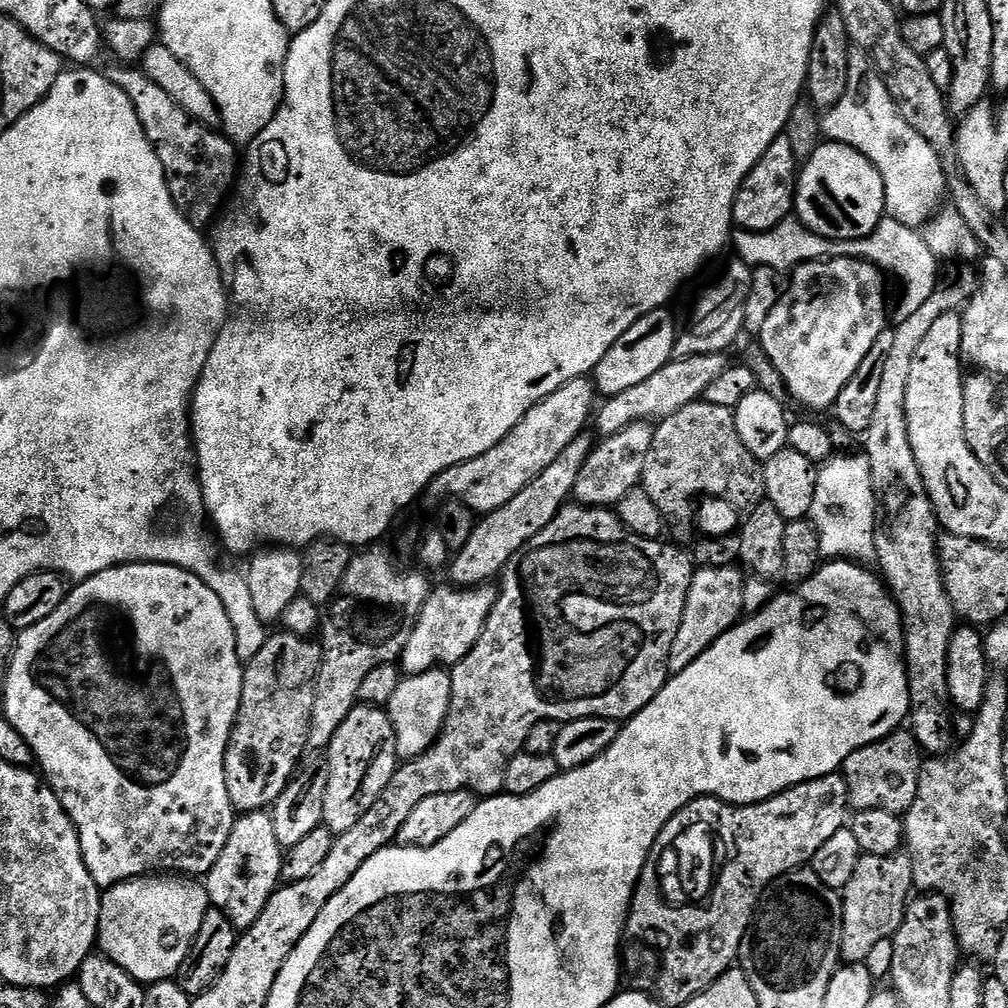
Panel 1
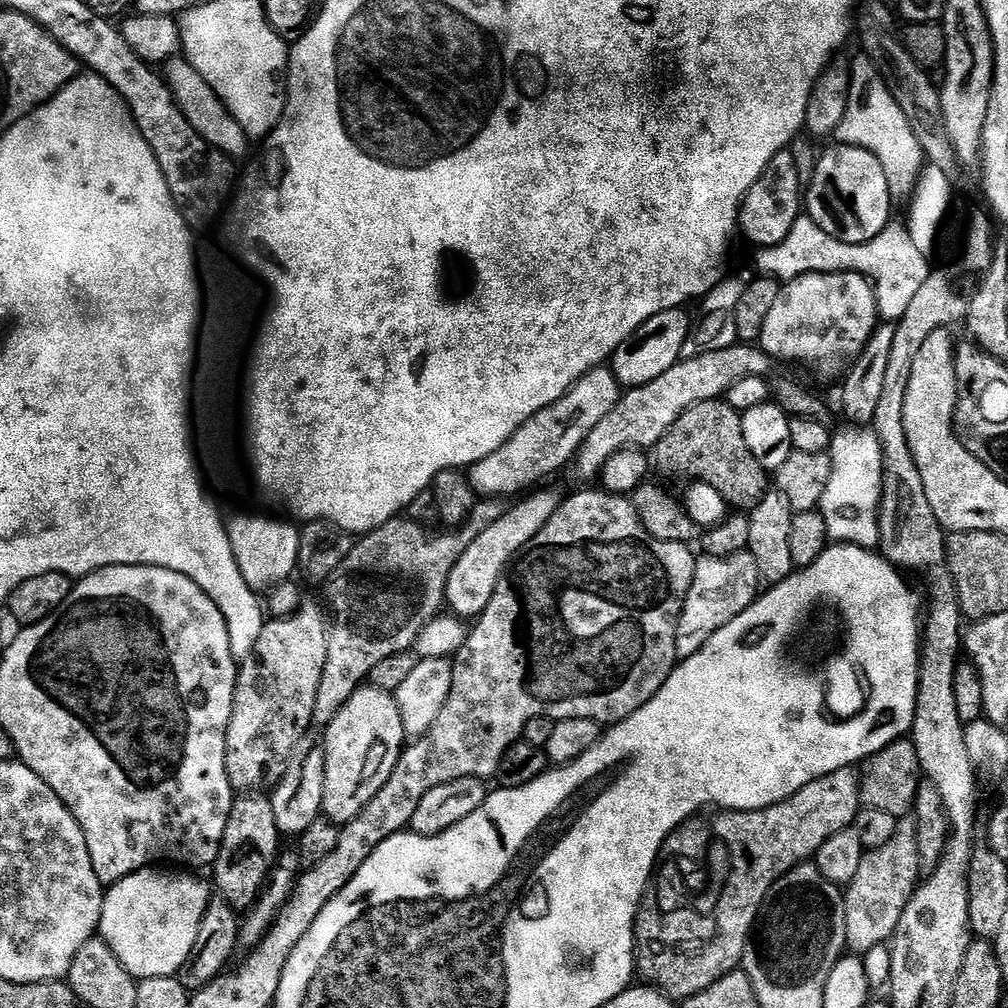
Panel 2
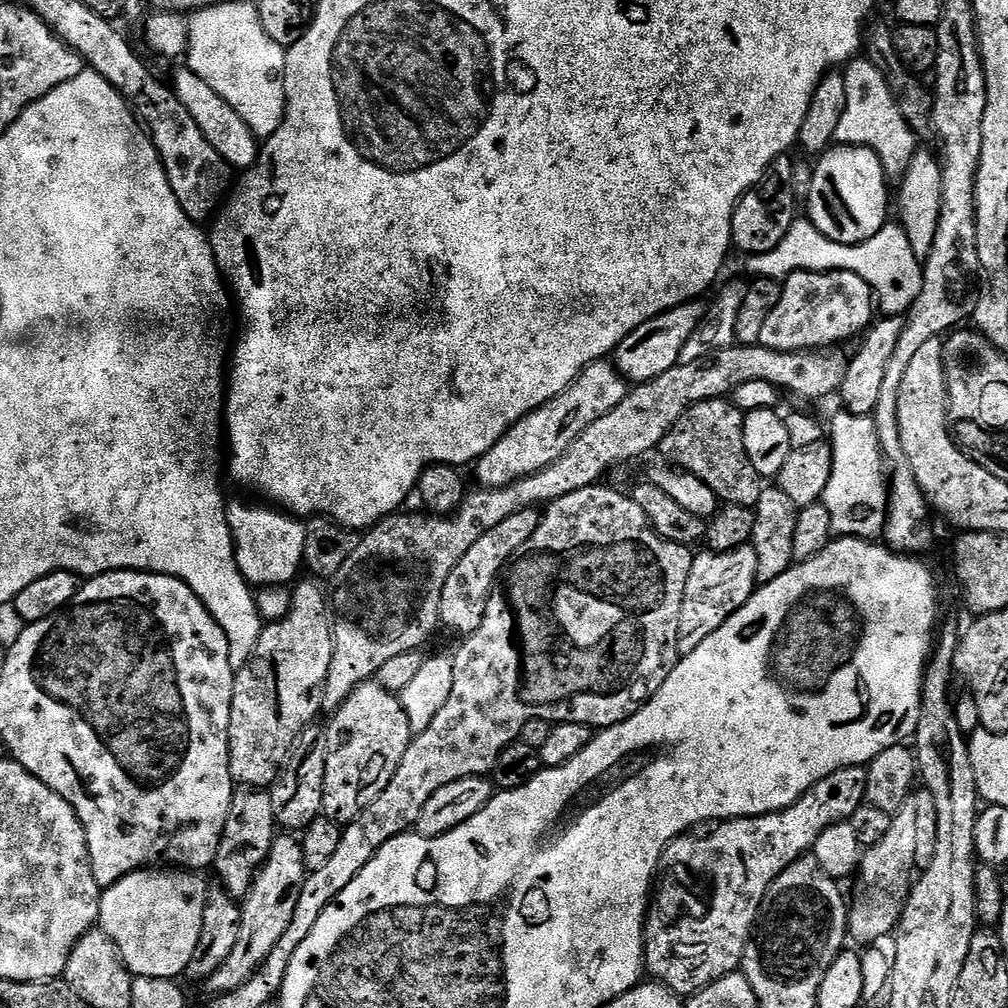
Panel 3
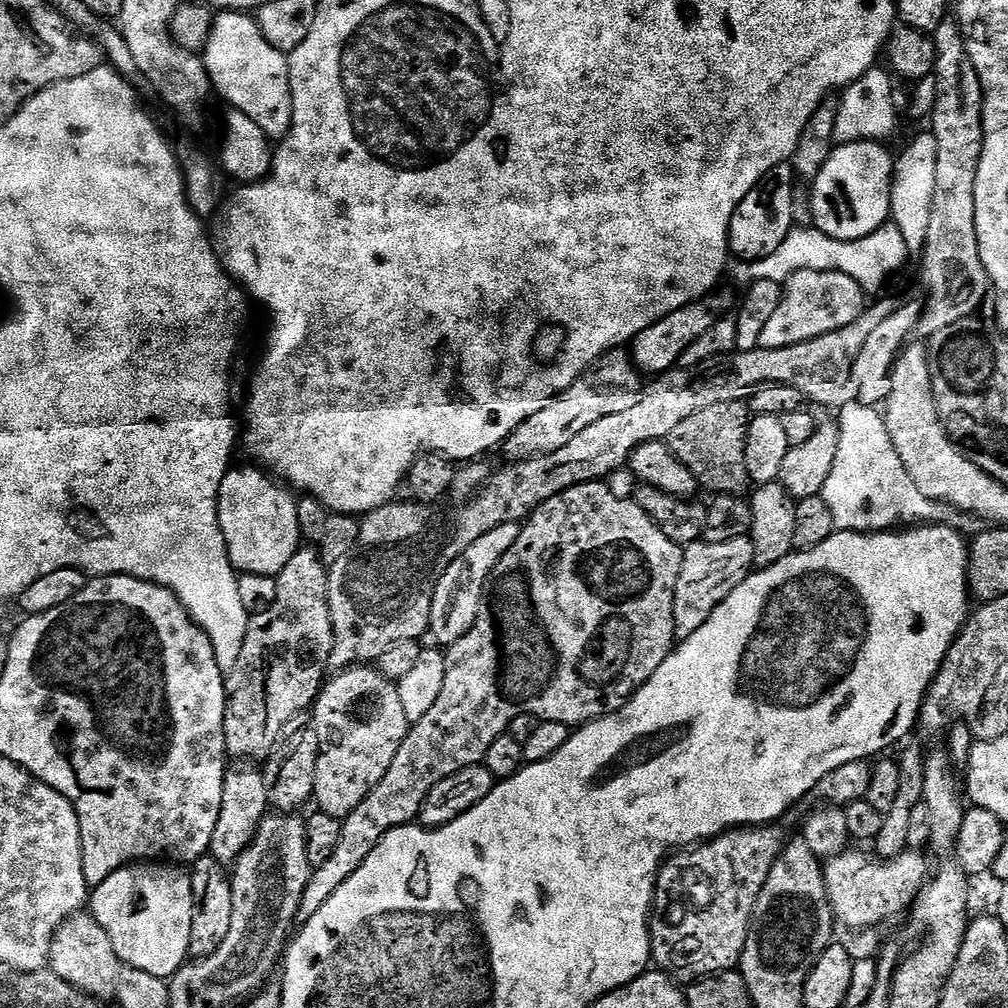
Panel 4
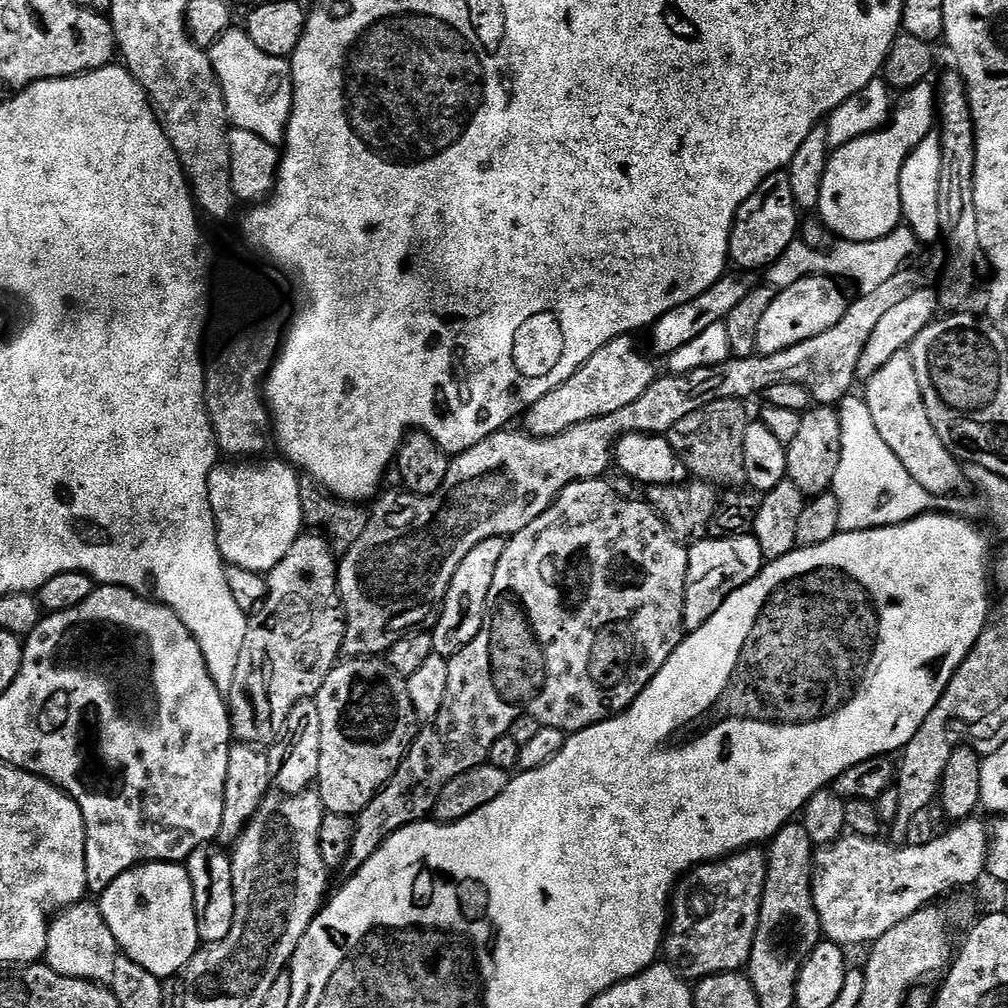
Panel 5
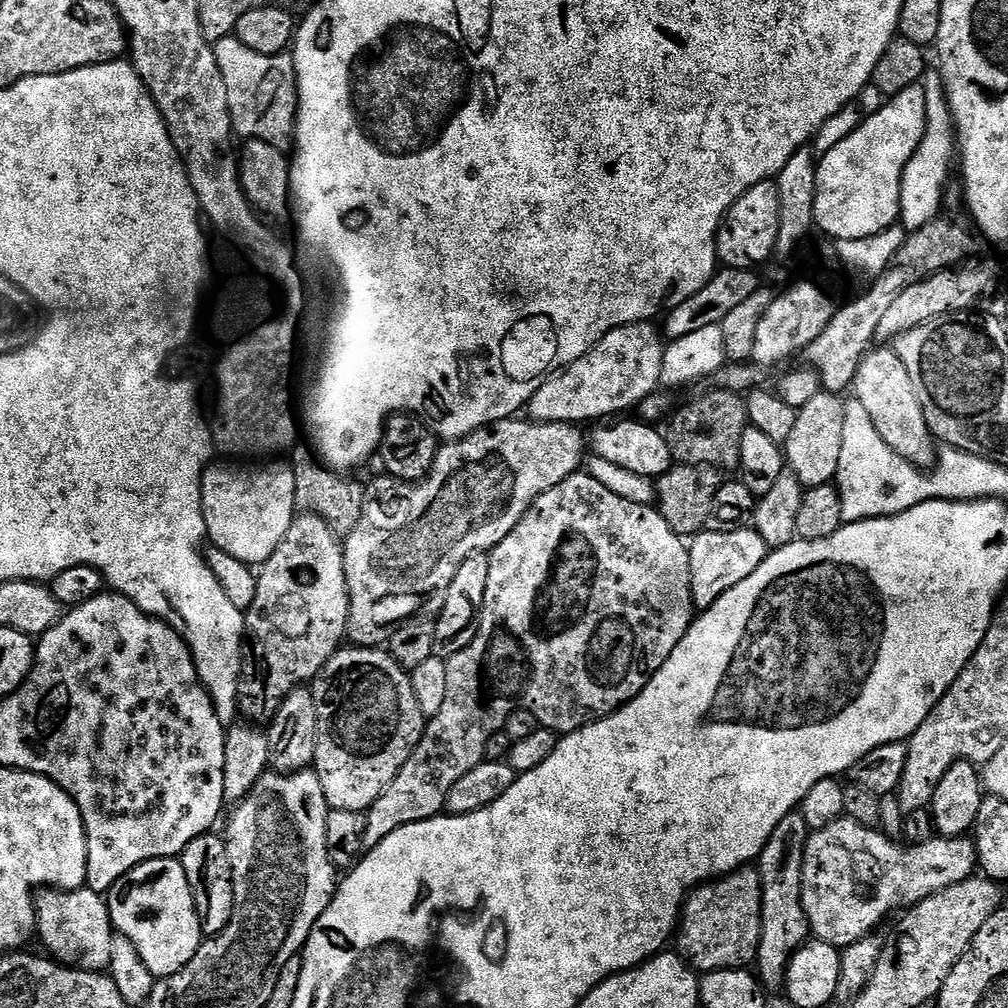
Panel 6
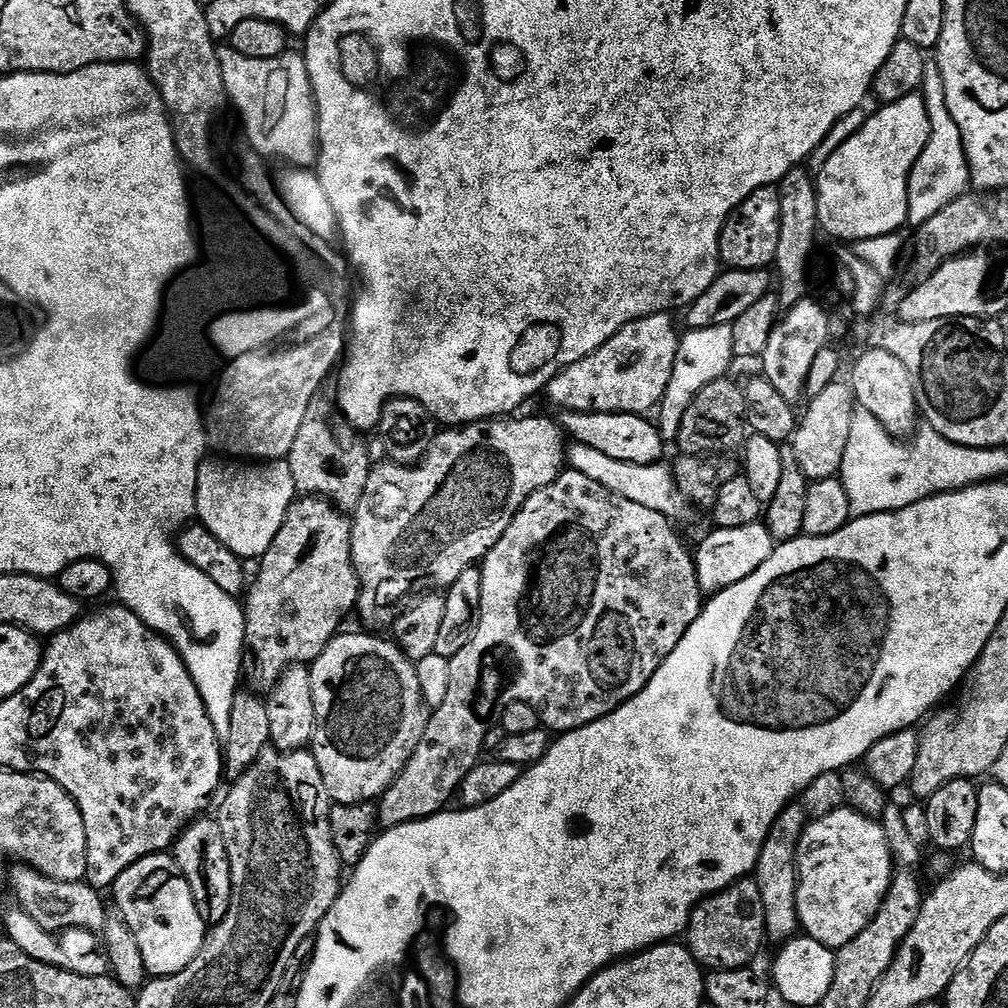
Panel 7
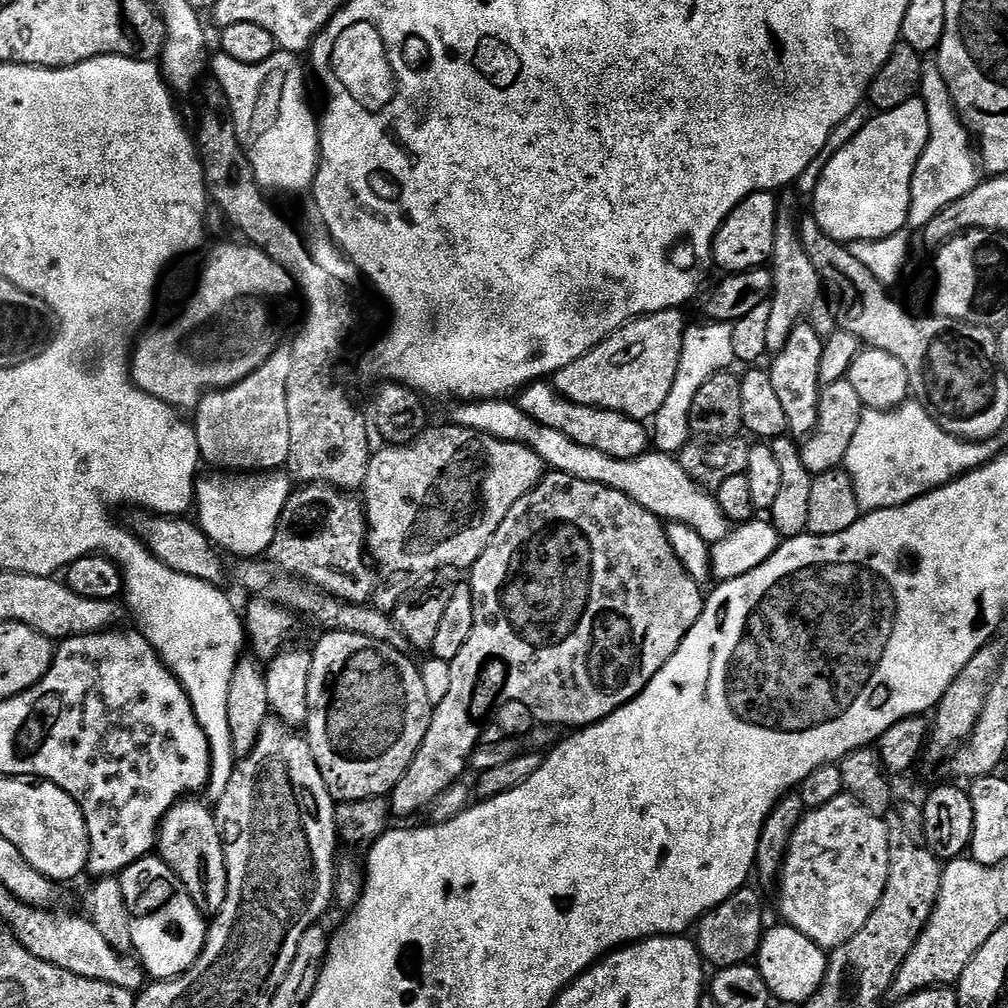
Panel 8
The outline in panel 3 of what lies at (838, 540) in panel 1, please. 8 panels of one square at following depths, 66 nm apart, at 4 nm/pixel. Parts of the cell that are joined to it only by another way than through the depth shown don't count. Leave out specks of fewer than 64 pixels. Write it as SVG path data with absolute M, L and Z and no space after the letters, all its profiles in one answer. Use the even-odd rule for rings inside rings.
M843 410L837 412L832 428L830 424L832 473L822 503L837 537L871 541L884 531L888 500L886 461L880 451L876 424L871 416L855 416Z

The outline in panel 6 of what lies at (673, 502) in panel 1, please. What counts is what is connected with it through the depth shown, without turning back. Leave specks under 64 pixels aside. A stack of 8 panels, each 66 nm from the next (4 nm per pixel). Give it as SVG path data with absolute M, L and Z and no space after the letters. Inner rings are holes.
M723 390L711 391L690 401L673 418L672 425L666 428L673 461L717 470L739 469L742 434L750 426L748 405L743 395Z

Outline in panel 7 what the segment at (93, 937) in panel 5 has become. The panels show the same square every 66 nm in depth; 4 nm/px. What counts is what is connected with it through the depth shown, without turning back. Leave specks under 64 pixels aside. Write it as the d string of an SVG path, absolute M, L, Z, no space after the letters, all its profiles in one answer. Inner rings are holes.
M23 862L14 866L16 867L10 872L10 882L17 898L15 901L44 930L55 934L63 934L72 929L103 933L104 924L110 919L110 912L104 909L104 900L100 897L103 895L91 884L84 880L62 882Z

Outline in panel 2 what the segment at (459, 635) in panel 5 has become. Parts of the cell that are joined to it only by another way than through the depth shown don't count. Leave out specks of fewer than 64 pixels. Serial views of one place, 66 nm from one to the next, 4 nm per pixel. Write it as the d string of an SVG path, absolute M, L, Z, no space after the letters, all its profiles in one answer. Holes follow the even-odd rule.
M543 488L521 495L513 508L508 508L505 512L503 509L495 522L488 524L486 530L482 530L482 534L478 534L478 538L470 542L468 549L450 570L444 595L447 607L457 617L478 618L483 614L498 582L504 577L509 562L515 558L518 550L522 550L522 546L526 546L526 542L530 542L530 538L534 538L534 534L538 534L538 530L542 530L542 526L546 526L546 522L550 522L550 518L554 518L562 499L561 493L556 493L552 488Z

